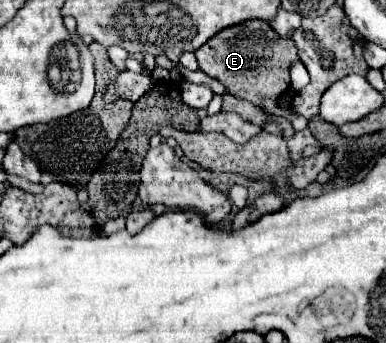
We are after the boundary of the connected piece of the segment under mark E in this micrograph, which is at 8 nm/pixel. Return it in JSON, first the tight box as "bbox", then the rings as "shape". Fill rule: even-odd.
{"bbox":[195,19,299,109],"shape":[[[249,19],[219,31],[195,51],[195,57],[199,61],[199,69],[209,77],[221,81],[227,87],[227,93],[251,101],[259,109],[263,109],[263,99],[277,103],[277,99],[289,89],[289,67],[291,63],[299,61],[295,43],[289,37],[277,35],[277,31],[273,31],[273,27],[263,19]]]}

